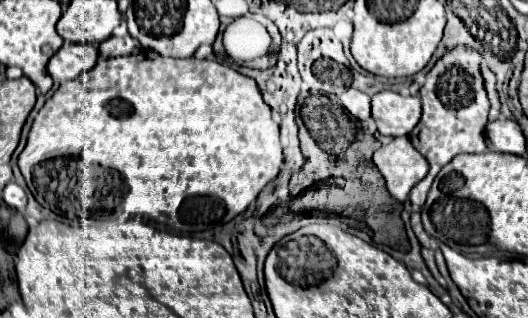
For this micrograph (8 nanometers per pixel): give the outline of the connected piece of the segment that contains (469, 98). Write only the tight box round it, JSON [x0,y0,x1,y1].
[410,46,490,206]

